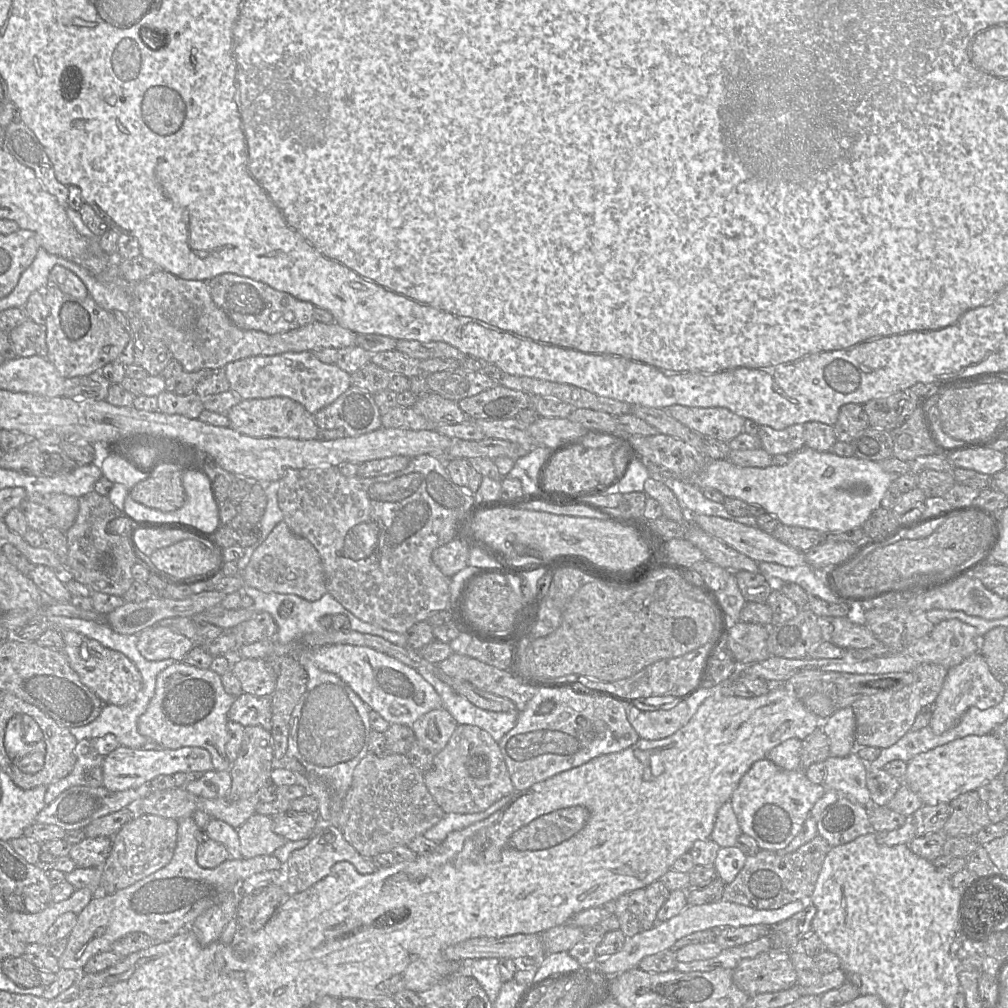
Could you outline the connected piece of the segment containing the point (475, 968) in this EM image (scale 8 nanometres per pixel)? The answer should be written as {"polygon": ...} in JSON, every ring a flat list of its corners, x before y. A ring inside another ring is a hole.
{"polygon":[[479,958,462,963,462,972,477,980,492,1004,496,1001,503,984,498,971,499,960,498,958]]}

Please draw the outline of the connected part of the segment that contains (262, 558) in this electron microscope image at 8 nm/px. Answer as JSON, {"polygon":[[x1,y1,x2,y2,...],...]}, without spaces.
{"polygon":[[282,520,255,549,244,571,238,573,244,586,264,593,293,594,309,602,327,593,323,564,316,549,295,535]]}

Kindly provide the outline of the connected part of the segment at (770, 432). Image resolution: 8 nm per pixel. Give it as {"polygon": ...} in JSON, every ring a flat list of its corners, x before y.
{"polygon":[[794,424,782,430,760,425,758,436,761,447,771,456,793,454,805,447,804,424]]}

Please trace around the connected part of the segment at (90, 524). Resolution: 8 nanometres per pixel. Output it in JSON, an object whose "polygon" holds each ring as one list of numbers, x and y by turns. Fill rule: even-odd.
{"polygon":[[94,490,80,496,78,501,77,517,65,533,67,555,62,563,71,572,73,579,87,586,91,592,121,597,134,581,131,568,137,563,137,557,128,536,110,533,106,525,123,512,111,503,107,495,100,495]]}

